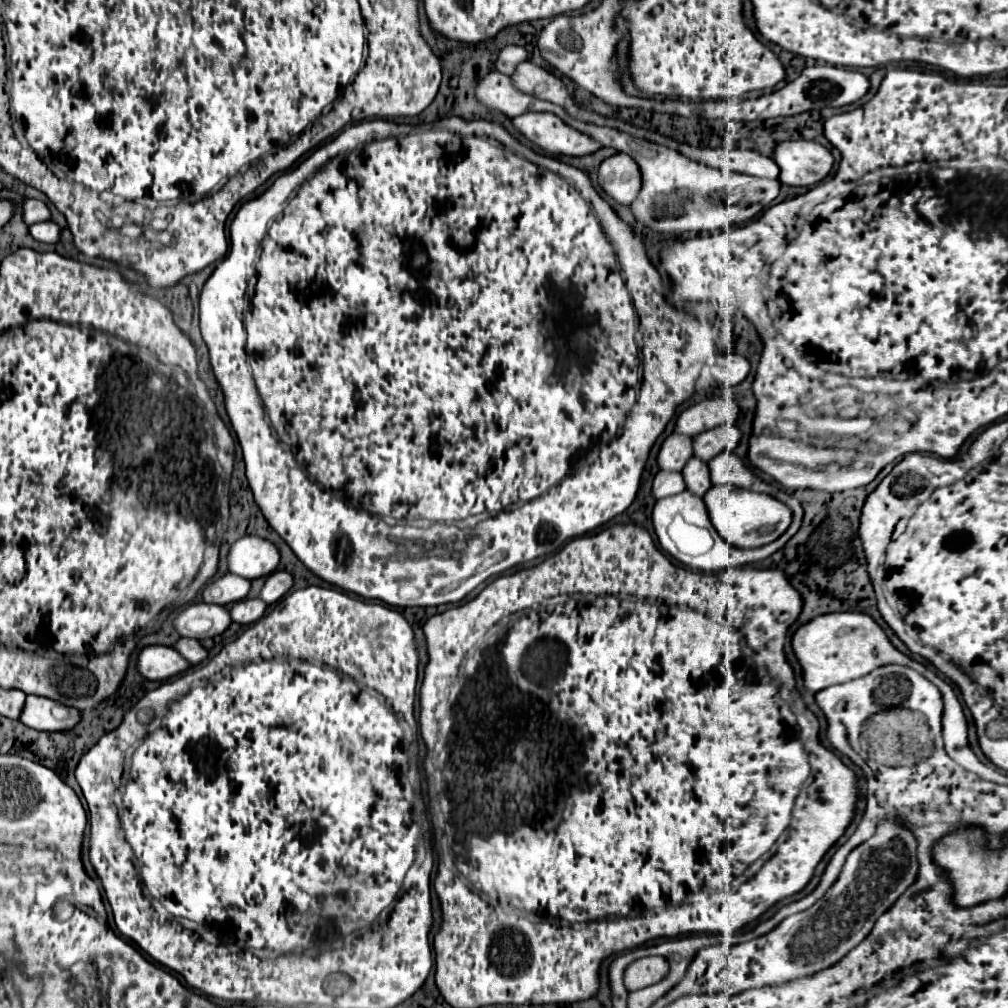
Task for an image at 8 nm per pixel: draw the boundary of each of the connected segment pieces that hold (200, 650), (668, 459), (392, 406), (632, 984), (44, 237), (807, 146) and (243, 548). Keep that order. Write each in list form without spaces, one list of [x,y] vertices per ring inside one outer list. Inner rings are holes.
[[[182,637],[174,645],[174,649],[178,649],[192,665],[198,665],[198,663],[202,663],[208,657],[208,649],[204,649],[198,639],[186,639],[186,637]]]
[[[672,433],[662,443],[662,449],[658,453],[658,467],[666,471],[682,471],[692,455],[694,455],[692,437],[682,437],[680,433]]]
[[[446,117],[446,119],[432,123],[432,129],[398,125],[398,123],[384,121],[384,119],[362,121],[358,125],[352,125],[352,127],[344,129],[330,143],[318,147],[296,169],[282,173],[260,197],[246,201],[238,209],[238,213],[230,225],[230,251],[226,253],[226,257],[220,263],[216,263],[214,273],[208,277],[208,281],[202,287],[202,293],[200,293],[200,331],[202,331],[202,337],[208,345],[208,349],[210,349],[210,365],[212,365],[214,375],[222,388],[225,408],[228,411],[232,429],[236,431],[238,443],[242,448],[243,461],[246,463],[246,477],[248,477],[248,485],[252,489],[256,505],[264,513],[270,527],[290,545],[290,549],[296,553],[296,557],[316,577],[328,581],[332,585],[338,585],[344,591],[356,593],[363,599],[380,599],[392,607],[394,605],[396,607],[432,607],[432,605],[444,605],[444,603],[458,603],[470,591],[474,591],[480,583],[484,583],[486,579],[500,575],[514,565],[528,563],[528,561],[542,557],[542,555],[548,555],[548,553],[556,553],[572,537],[580,537],[588,531],[594,531],[596,527],[608,523],[612,517],[626,511],[636,497],[636,491],[640,485],[640,475],[642,475],[642,469],[644,469],[644,463],[650,455],[652,445],[656,443],[660,433],[666,429],[668,421],[676,413],[676,407],[694,395],[694,385],[696,385],[700,371],[706,363],[706,357],[716,347],[716,335],[724,333],[724,345],[730,345],[732,327],[728,323],[724,325],[724,331],[722,331],[718,325],[704,323],[704,321],[696,319],[692,313],[686,313],[686,311],[680,311],[680,309],[668,305],[664,291],[662,291],[662,277],[646,255],[644,239],[628,223],[624,223],[618,217],[618,213],[608,205],[608,201],[598,197],[594,185],[590,183],[590,177],[582,169],[576,169],[568,163],[562,163],[562,161],[546,157],[546,155],[540,157],[538,165],[528,161],[526,157],[518,157],[518,155],[538,155],[538,153],[524,147],[500,123],[492,123],[492,121],[484,121],[484,119],[462,121],[460,117]],[[638,347],[642,349],[644,355],[648,355],[648,367],[642,369],[644,371],[642,379],[638,379],[638,371],[640,371]],[[475,526],[482,529],[482,533],[476,535],[476,539],[472,539]]]
[[[664,957],[638,959],[626,969],[626,989],[638,991],[646,985],[654,985],[666,977],[666,969],[670,969],[670,965]]]
[[[52,221],[30,225],[30,233],[36,241],[42,241],[42,243],[58,243],[60,241],[60,227]]]
[[[784,141],[776,147],[774,161],[780,167],[780,181],[792,187],[820,183],[834,165],[832,153],[814,141]]]
[[[246,535],[238,539],[228,555],[228,569],[230,573],[236,573],[246,579],[258,579],[258,577],[268,577],[270,573],[276,571],[280,563],[280,553],[278,549],[256,535]]]

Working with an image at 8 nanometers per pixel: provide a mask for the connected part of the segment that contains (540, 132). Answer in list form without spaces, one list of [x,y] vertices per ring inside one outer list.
[[[524,113],[514,119],[514,127],[550,155],[590,155],[602,149],[600,141],[578,133],[554,113]]]

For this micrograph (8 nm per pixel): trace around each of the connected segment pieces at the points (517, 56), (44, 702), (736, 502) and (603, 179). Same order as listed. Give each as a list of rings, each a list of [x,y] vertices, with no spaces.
[[[508,45],[500,51],[498,61],[496,61],[496,69],[504,75],[512,75],[514,69],[528,59],[528,53],[524,47],[516,47],[516,45]]]
[[[28,695],[20,721],[36,731],[70,731],[76,723],[80,723],[82,713],[74,707],[66,707],[58,701]]]
[[[714,485],[704,495],[704,503],[708,507],[710,521],[718,529],[718,533],[730,545],[740,547],[740,549],[754,549],[754,547],[768,545],[774,539],[778,539],[792,523],[792,511],[782,501],[766,493],[746,491],[734,485]]]
[[[626,153],[608,157],[598,169],[598,179],[604,191],[624,205],[634,201],[634,195],[638,195],[638,189],[642,187],[642,173],[638,163]]]

